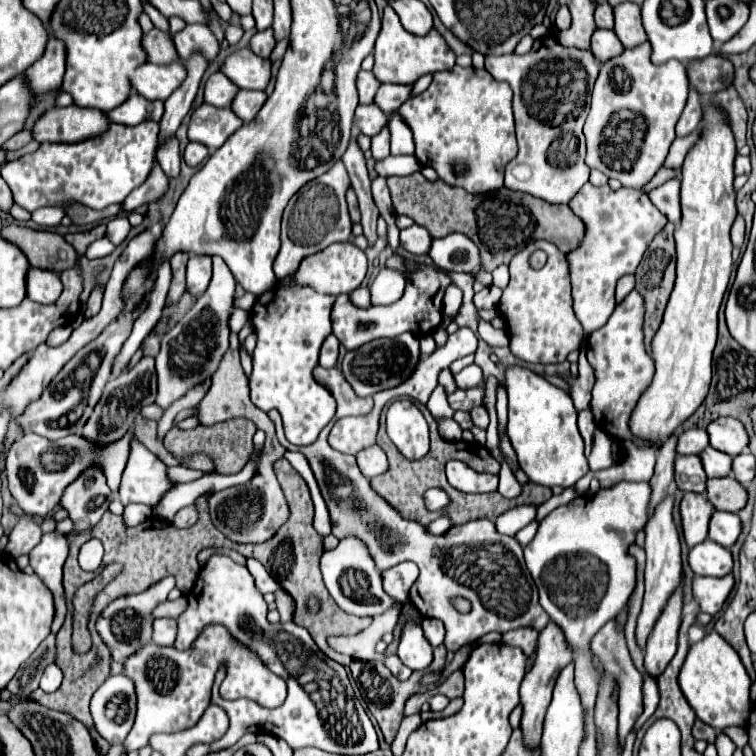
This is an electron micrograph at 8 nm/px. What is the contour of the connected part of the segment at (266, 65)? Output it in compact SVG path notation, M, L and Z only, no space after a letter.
M249 48L231 54L221 70L245 90L265 90L271 80L271 60L257 56Z

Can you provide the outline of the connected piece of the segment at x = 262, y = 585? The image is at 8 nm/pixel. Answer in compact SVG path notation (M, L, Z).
M247 558L247 568L251 572L251 576L255 578L255 586L257 590L261 590L261 594L267 594L267 592L275 592L279 586L279 582L263 568L261 562L253 560L253 558Z

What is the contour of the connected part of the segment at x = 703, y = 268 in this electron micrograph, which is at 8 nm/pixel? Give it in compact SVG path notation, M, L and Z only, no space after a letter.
M705 100L705 116L703 116L703 134L699 142L689 150L683 162L683 178L681 178L681 210L683 218L679 228L675 230L677 242L677 284L671 292L661 330L657 330L657 338L653 338L651 356L655 358L655 376L651 388L641 396L637 408L631 416L631 432L651 440L651 446L657 440L665 440L681 426L705 400L709 384L711 384L711 364L713 364L713 348L717 344L717 314L723 302L723 296L729 286L731 276L731 226L737 218L735 204L735 140L729 124L725 122L721 110L713 108Z

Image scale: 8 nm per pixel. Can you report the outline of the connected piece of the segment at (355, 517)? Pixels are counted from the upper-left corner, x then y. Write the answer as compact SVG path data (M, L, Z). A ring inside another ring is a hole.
M273 409L269 411L269 418L275 422L279 442L287 450L299 450L309 458L309 464L317 476L319 488L331 512L333 534L337 538L345 538L347 534L361 538L367 544L379 570L387 570L403 560L411 560L419 566L419 578L413 584L411 602L421 612L421 616L439 618L445 624L447 650L457 652L461 646L473 644L489 632L503 634L523 626L535 630L547 626L549 616L539 604L537 586L525 566L521 544L513 536L497 532L493 520L477 518L463 526L451 526L441 536L431 536L427 534L425 526L403 520L395 508L391 508L377 492L373 492L369 480L359 472L357 460L353 456L335 456L335 450L327 444L331 428L325 428L319 434L319 440L309 446L293 446L283 434L280 413ZM339 484L351 484L349 498L337 498ZM457 596L471 602L471 612L463 614L453 606L451 600Z

